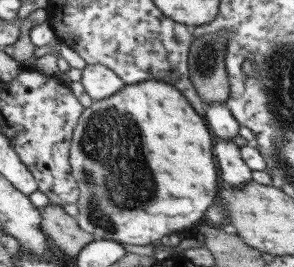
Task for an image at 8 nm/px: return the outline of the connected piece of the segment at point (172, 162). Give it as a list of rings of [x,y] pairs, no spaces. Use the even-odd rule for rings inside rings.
[[[144,80],[144,82],[140,82],[138,84],[131,84],[124,87],[123,91],[116,92],[116,95],[110,96],[108,99],[93,101],[92,104],[85,108],[84,114],[80,117],[79,123],[75,128],[75,134],[73,135],[73,139],[71,142],[71,166],[73,167],[73,176],[76,178],[78,182],[81,198],[78,201],[78,207],[80,207],[80,215],[78,216],[79,224],[86,230],[86,232],[90,232],[95,236],[96,239],[108,239],[115,240],[119,243],[128,243],[128,244],[139,244],[140,246],[144,246],[145,244],[153,244],[156,240],[160,240],[160,238],[164,238],[168,235],[174,235],[175,232],[180,232],[181,230],[186,230],[187,228],[192,230],[197,224],[202,223],[204,219],[204,214],[206,214],[206,210],[216,202],[216,194],[218,194],[218,170],[216,170],[216,160],[214,160],[214,134],[210,132],[210,126],[208,120],[190,104],[191,101],[187,99],[186,96],[176,86],[172,86],[172,84],[166,84],[166,82],[162,82],[162,80]],[[174,200],[190,200],[190,204],[188,202],[184,202],[186,206],[180,206],[178,208],[178,204],[174,204]]]

